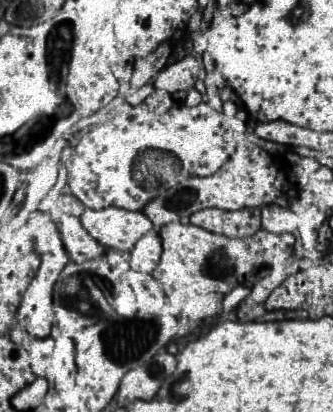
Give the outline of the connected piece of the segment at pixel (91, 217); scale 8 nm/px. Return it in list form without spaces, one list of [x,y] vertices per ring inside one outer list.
[[[113,206],[103,210],[87,208],[81,214],[81,222],[97,242],[119,252],[129,252],[143,234],[153,230],[151,220],[143,212],[129,212]]]

